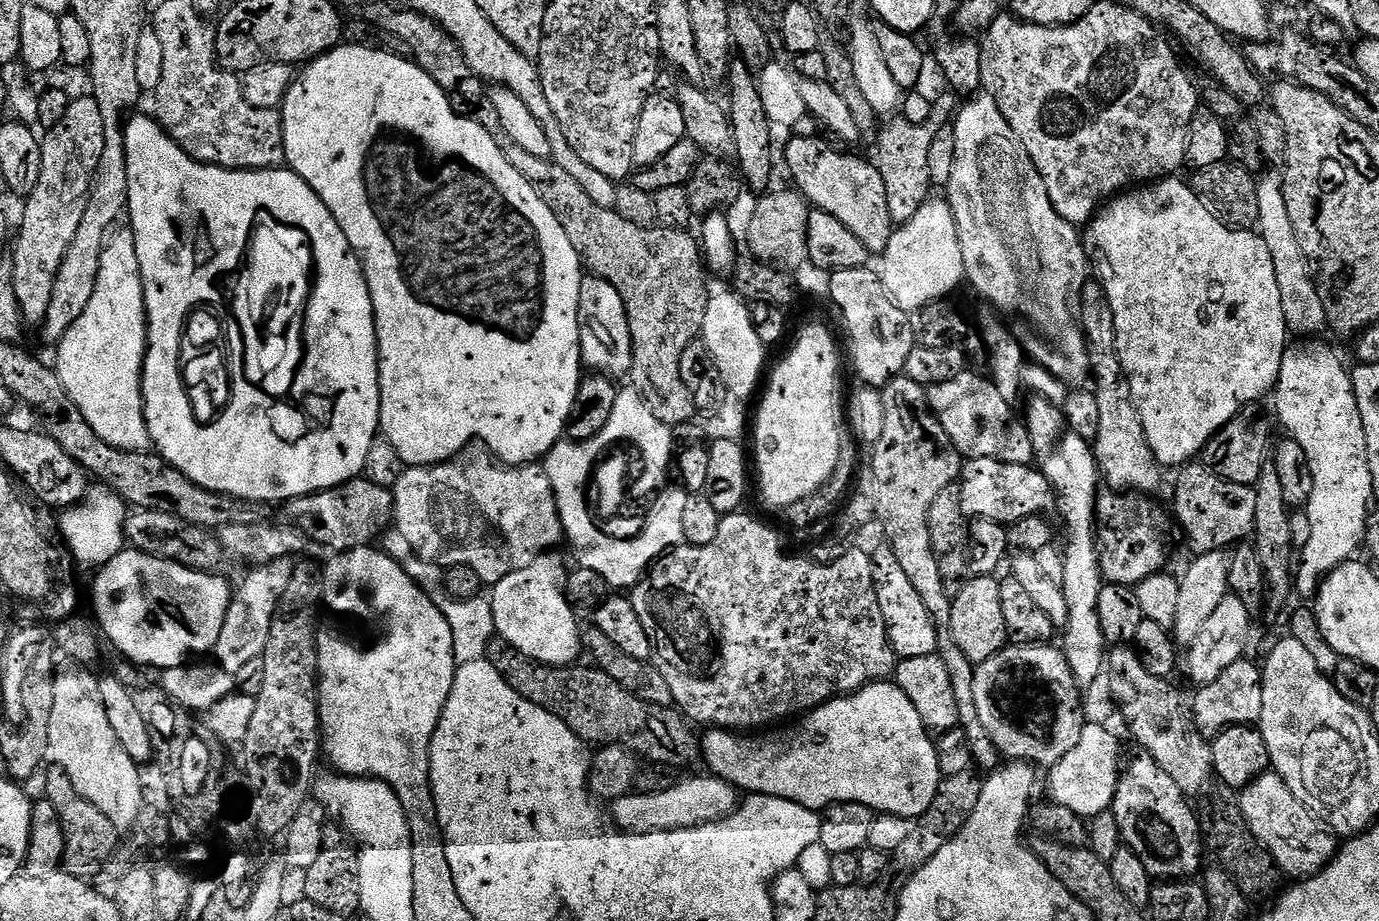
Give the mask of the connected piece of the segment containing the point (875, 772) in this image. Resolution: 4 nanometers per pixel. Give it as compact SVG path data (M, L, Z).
M895 682L867 684L859 692L827 700L803 718L763 734L741 734L713 727L705 732L708 733L700 740L700 750L711 775L720 777L741 793L786 798L813 810L823 810L832 804L864 804L877 814L915 818L930 810L930 802L934 802L942 779L933 737L922 718L918 718L914 702L902 694Z

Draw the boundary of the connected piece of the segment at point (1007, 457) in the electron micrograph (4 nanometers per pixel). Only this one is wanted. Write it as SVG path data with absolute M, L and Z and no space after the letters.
M966 370L954 378L954 382L942 382L938 386L927 389L928 404L932 407L932 412L942 422L942 430L954 442L954 446L959 450L961 457L968 460L978 458L994 458L998 462L1007 464L1031 465L1034 457L1032 455L1032 443L1028 433L1027 423L1015 416L1013 405L1008 404L1006 399L998 392L998 386L992 383L987 375L975 376L972 370Z

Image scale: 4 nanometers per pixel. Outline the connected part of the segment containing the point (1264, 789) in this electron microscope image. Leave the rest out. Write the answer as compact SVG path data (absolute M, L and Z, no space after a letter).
M1275 770L1266 771L1252 781L1239 793L1238 799L1250 830L1268 849L1282 873L1296 876L1292 878L1315 876L1336 856L1337 837L1305 804L1294 798L1286 782Z

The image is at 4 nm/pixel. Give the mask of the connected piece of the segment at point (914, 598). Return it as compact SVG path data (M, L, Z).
M881 546L877 552L871 553L872 573L878 594L878 606L882 606L882 618L886 618L886 630L890 638L890 646L896 651L900 660L906 658L926 658L938 652L938 634L936 624L930 618L930 610L926 610L918 590L906 582L906 574L902 566L898 566L898 558L894 558L894 550Z

